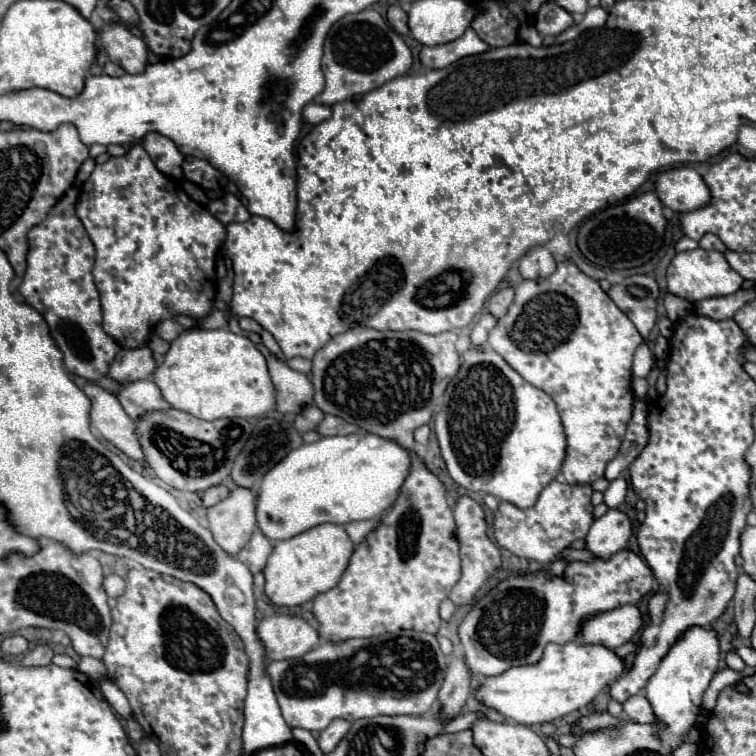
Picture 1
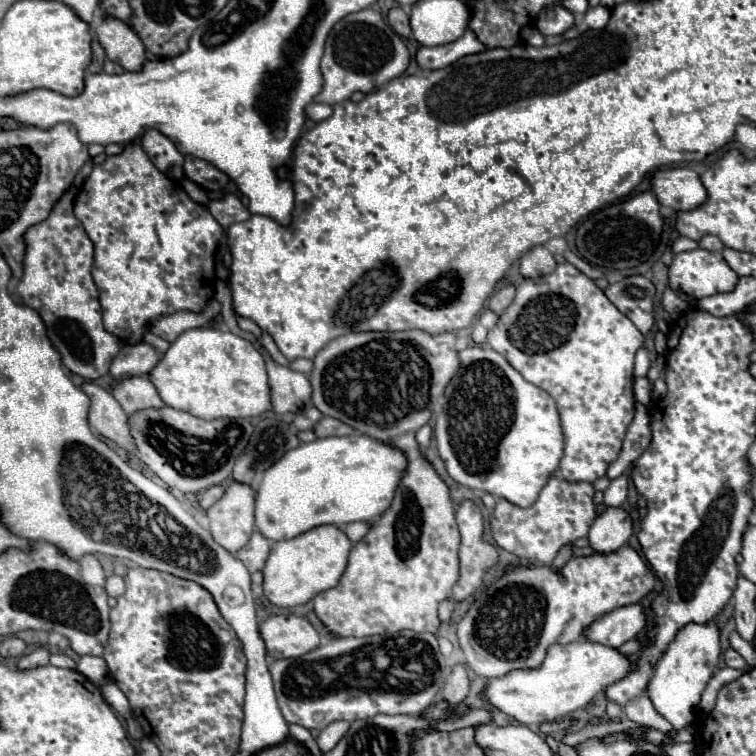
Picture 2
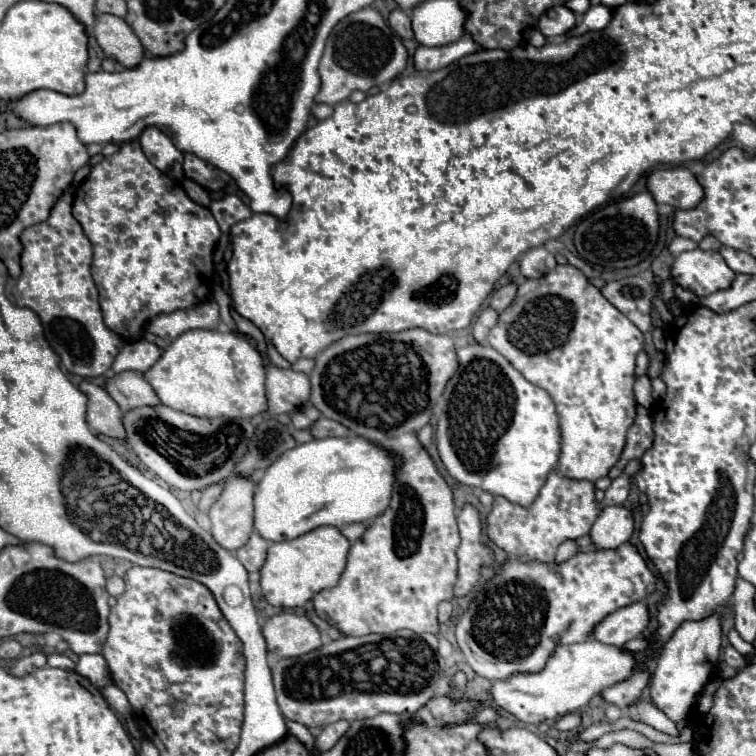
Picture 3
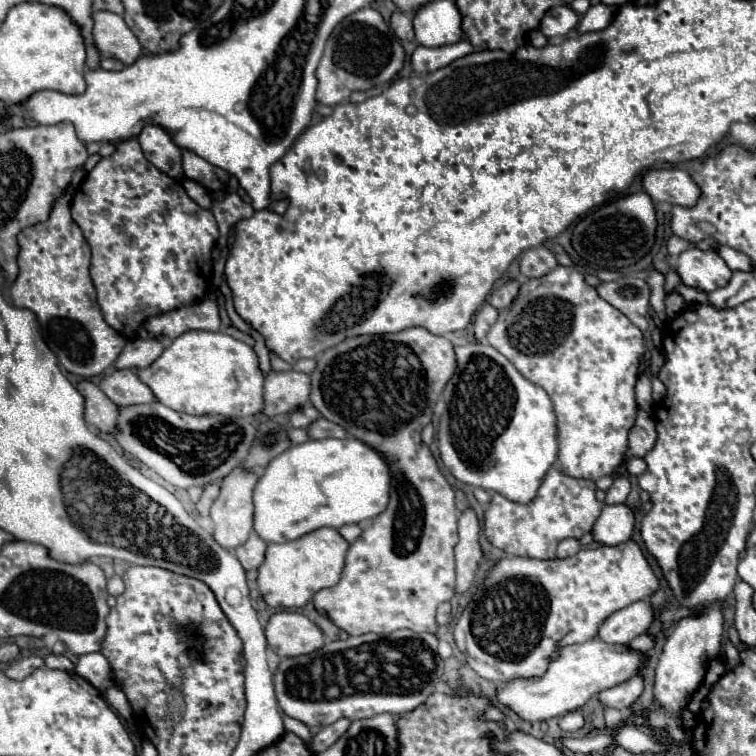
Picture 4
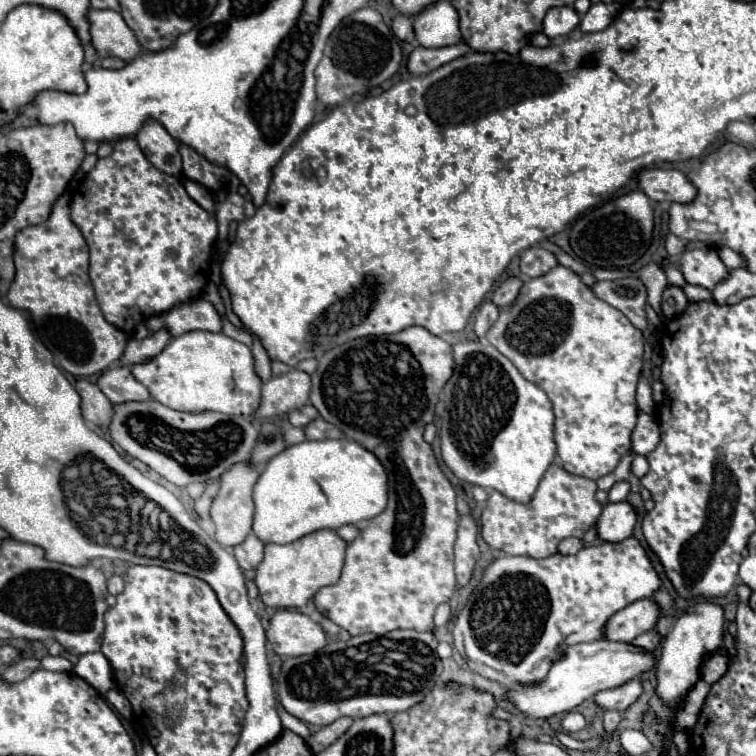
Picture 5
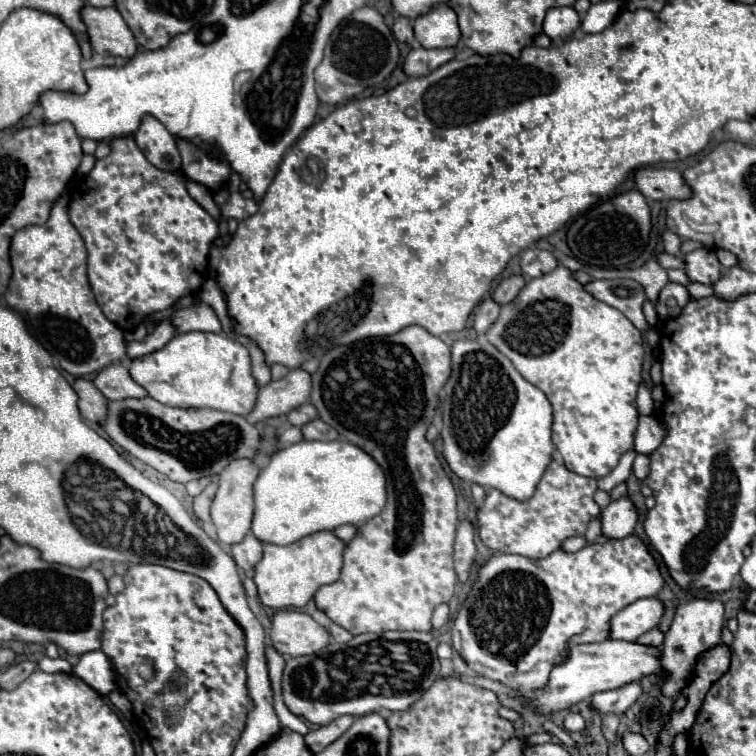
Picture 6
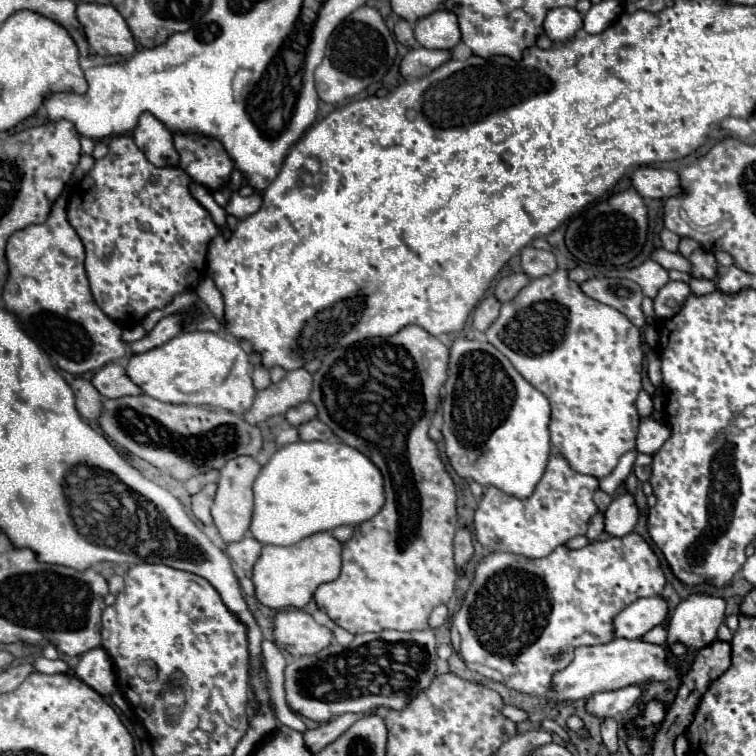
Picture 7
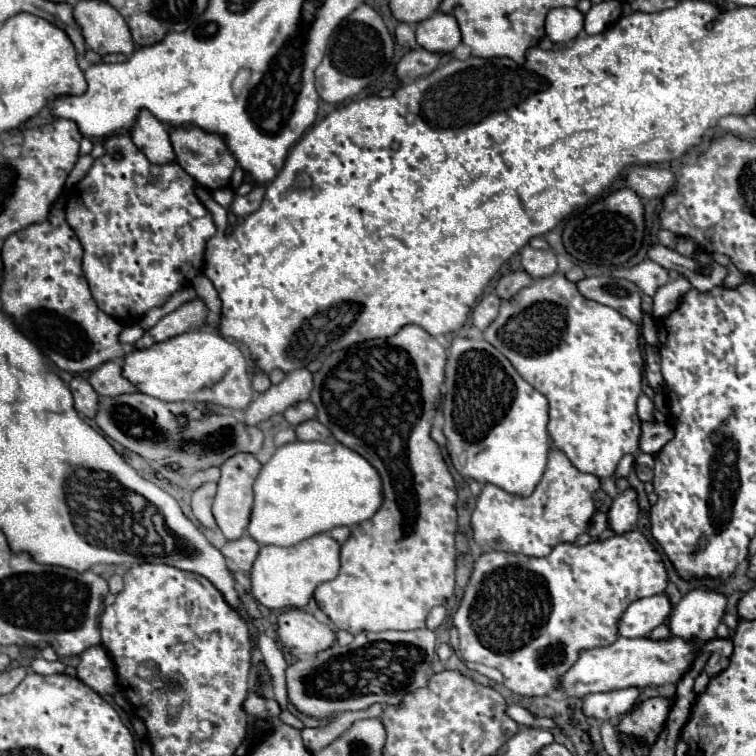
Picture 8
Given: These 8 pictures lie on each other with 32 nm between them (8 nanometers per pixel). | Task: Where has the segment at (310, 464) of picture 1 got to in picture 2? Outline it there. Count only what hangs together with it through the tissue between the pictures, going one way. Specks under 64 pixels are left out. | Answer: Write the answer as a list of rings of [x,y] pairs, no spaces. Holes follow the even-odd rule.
[[[364,434],[322,438],[286,452],[268,472],[256,492],[256,528],[268,540],[290,540],[316,526],[366,522],[378,518],[392,502],[406,468],[406,456]]]

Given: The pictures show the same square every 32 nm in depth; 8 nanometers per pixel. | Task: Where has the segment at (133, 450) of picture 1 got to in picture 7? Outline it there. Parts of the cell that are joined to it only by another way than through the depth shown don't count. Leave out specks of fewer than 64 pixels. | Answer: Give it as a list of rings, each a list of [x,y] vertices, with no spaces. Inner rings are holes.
[[[82,376],[74,378],[74,382],[70,384],[74,396],[76,396],[76,408],[78,412],[86,418],[86,420],[96,420],[100,416],[100,400],[102,396],[98,394],[98,390]]]

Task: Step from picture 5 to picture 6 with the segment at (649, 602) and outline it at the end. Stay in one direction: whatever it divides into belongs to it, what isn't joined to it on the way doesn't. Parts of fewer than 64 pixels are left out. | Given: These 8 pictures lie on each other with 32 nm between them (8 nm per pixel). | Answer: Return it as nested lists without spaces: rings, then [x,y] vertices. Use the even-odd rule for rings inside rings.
[[[642,598],[620,610],[610,622],[610,638],[636,640],[644,632],[660,624],[664,616],[664,604],[660,598]]]

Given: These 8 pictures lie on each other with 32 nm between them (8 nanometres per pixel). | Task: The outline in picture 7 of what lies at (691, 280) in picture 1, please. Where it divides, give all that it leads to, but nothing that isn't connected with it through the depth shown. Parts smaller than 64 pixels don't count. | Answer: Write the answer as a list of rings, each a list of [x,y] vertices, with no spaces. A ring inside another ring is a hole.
[[[696,250],[696,252],[692,252],[690,262],[692,262],[692,274],[694,276],[698,276],[698,278],[714,278],[718,262],[716,262],[712,252]]]

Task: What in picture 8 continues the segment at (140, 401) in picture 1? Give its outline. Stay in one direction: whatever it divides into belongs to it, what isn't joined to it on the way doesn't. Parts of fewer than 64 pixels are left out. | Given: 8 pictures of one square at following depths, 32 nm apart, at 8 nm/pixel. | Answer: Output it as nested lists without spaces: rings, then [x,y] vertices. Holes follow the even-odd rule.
[[[104,362],[100,368],[92,370],[88,382],[100,396],[120,396],[124,392],[134,392],[136,388],[122,378],[122,366],[118,362]]]

